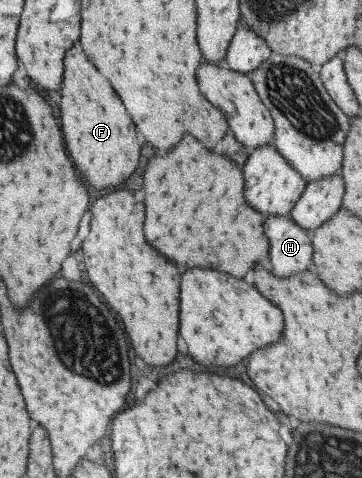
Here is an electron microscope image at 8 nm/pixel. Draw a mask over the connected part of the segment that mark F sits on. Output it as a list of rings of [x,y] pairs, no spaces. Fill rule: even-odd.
[[[76,42],[76,46],[68,50],[64,58],[64,78],[60,124],[66,148],[76,168],[96,190],[118,188],[126,184],[140,164],[142,148],[138,142],[138,132],[114,88],[84,56],[80,42]]]

